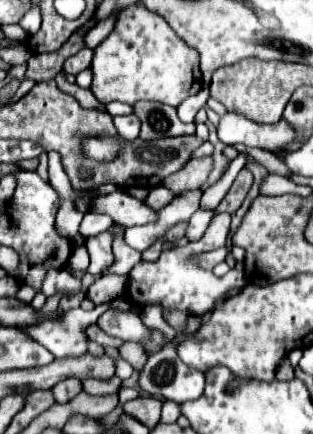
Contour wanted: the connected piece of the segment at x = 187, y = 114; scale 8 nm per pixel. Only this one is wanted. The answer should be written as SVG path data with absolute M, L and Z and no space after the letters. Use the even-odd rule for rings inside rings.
M205 85L197 95L187 97L187 99L177 107L177 113L179 113L181 121L185 121L185 123L193 123L197 111L199 111L201 107L205 107L207 99L209 99L209 89L207 89L207 85Z

